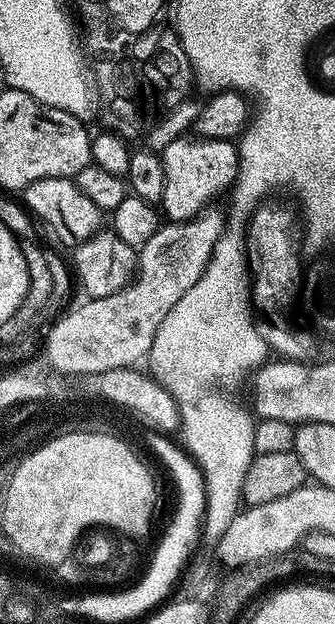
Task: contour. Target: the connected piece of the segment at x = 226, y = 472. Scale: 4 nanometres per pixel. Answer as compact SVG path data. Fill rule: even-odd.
M230 217L228 219L225 231L221 233L221 238L215 244L211 260L207 264L207 268L203 272L203 276L199 276L199 280L195 280L195 284L191 284L191 288L187 288L187 292L183 292L183 300L175 303L171 312L167 313L163 322L159 325L159 330L155 334L154 343L151 344L147 358L148 361L153 361L152 375L156 377L157 381L162 386L167 388L170 399L180 408L182 424L179 428L179 434L185 437L183 441L184 449L187 451L190 458L196 462L199 469L201 469L201 477L205 480L205 516L203 519L203 538L209 541L209 544L215 544L223 536L223 532L227 532L227 528L231 528L231 522L235 520L237 514L242 509L243 503L241 501L241 489L243 488L243 476L247 472L247 468L255 457L253 452L253 423L255 421L254 415L248 409L243 410L236 406L233 402L228 402L215 387L220 384L221 378L237 378L240 374L248 375L250 372L257 370L258 367L266 361L267 347L263 336L259 336L255 325L255 311L251 305L251 275L249 273L249 263L247 261L247 247L245 244L246 231L243 229L243 222L237 218Z

